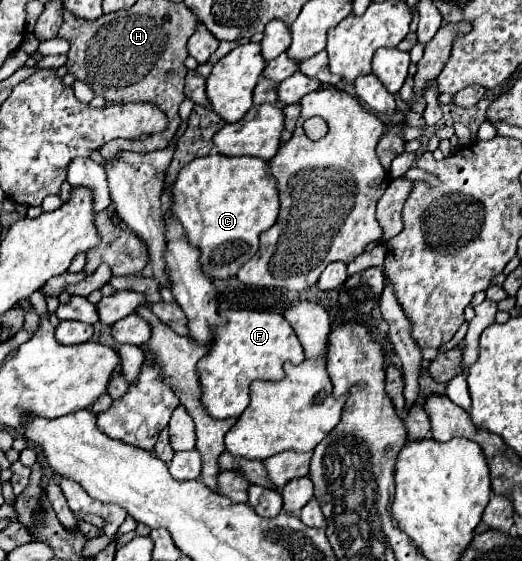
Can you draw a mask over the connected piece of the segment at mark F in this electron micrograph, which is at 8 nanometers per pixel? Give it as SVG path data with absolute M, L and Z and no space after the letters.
M228 309L221 311L221 317L225 323L219 327L213 327L213 341L209 345L209 353L197 363L197 375L201 383L201 403L207 409L207 413L213 419L226 419L239 417L247 409L247 389L253 381L279 381L285 377L283 363L301 363L303 349L297 341L297 335L293 333L289 321L283 315L277 315L272 311L234 311L241 309Z

